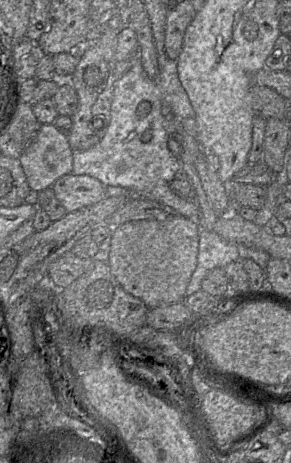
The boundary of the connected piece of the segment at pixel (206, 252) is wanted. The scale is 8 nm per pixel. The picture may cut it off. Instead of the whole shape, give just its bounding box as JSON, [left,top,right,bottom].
[185,231,239,297]

